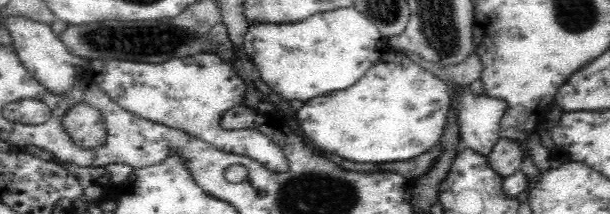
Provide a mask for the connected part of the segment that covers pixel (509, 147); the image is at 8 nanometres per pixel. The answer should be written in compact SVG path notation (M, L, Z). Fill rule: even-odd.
M500 137L488 157L488 165L502 179L505 179L505 177L511 177L517 173L523 159L524 151L518 142Z

